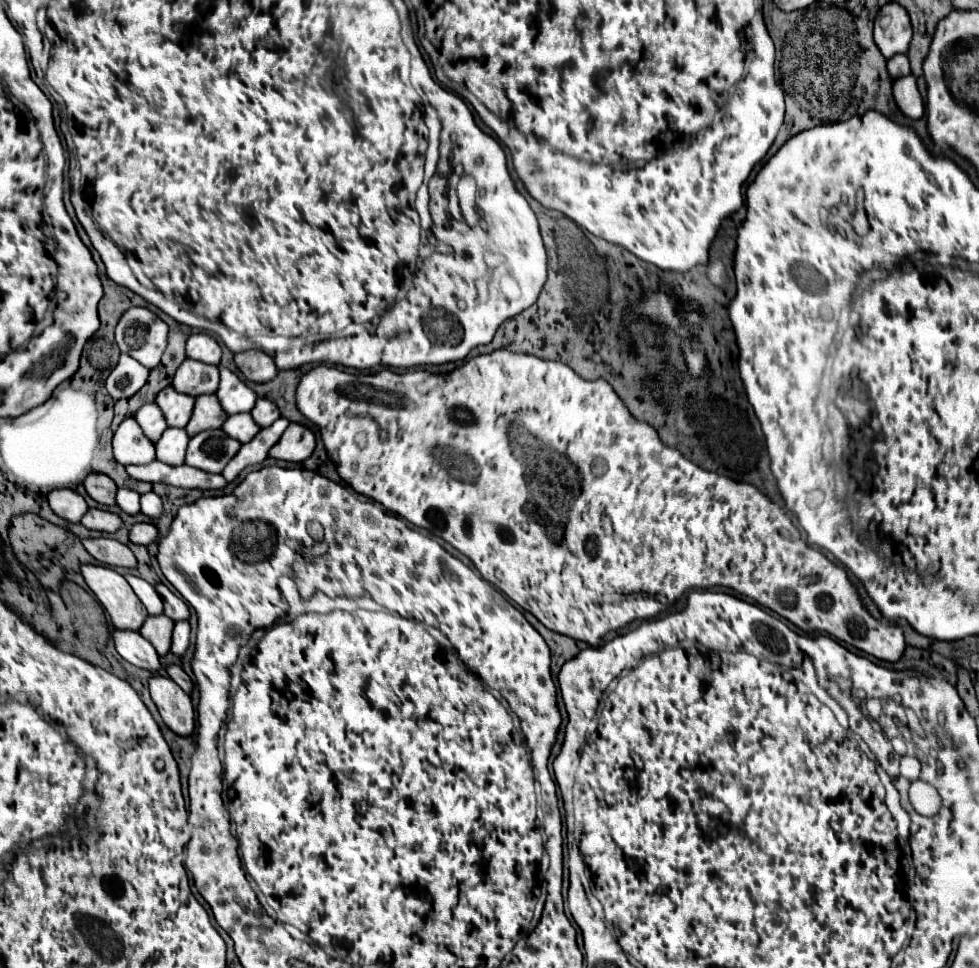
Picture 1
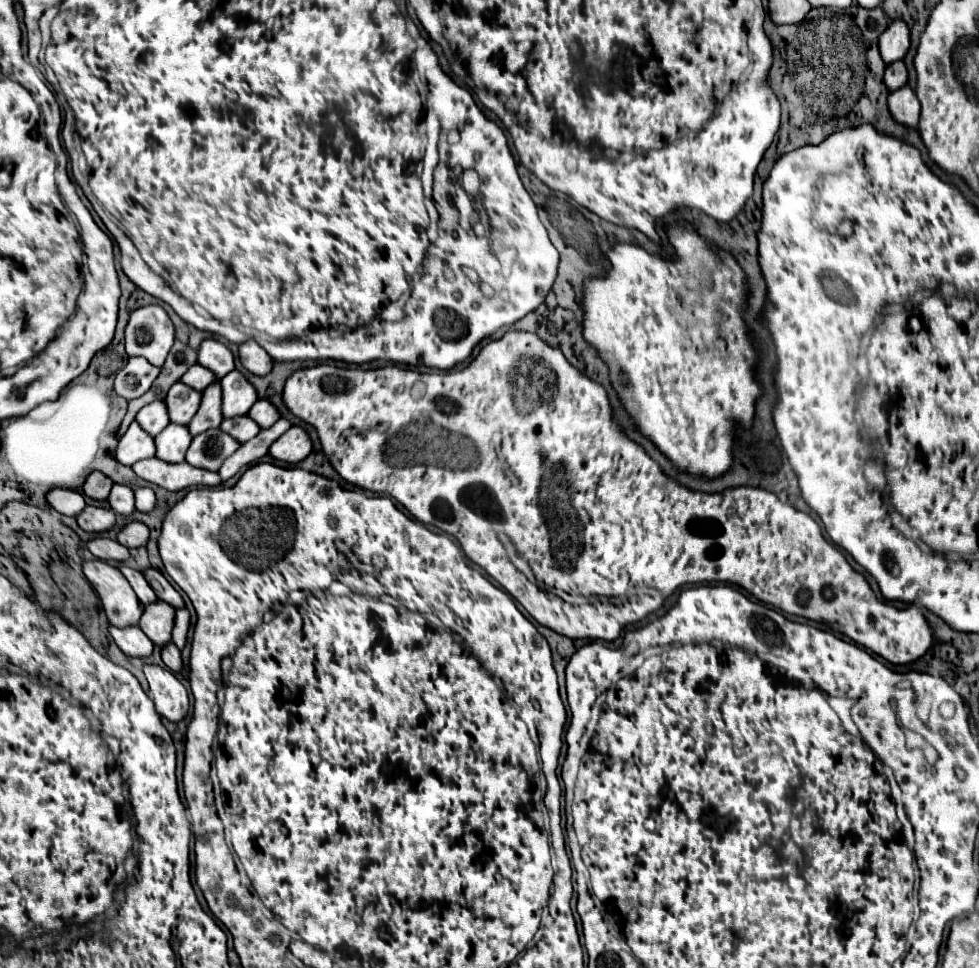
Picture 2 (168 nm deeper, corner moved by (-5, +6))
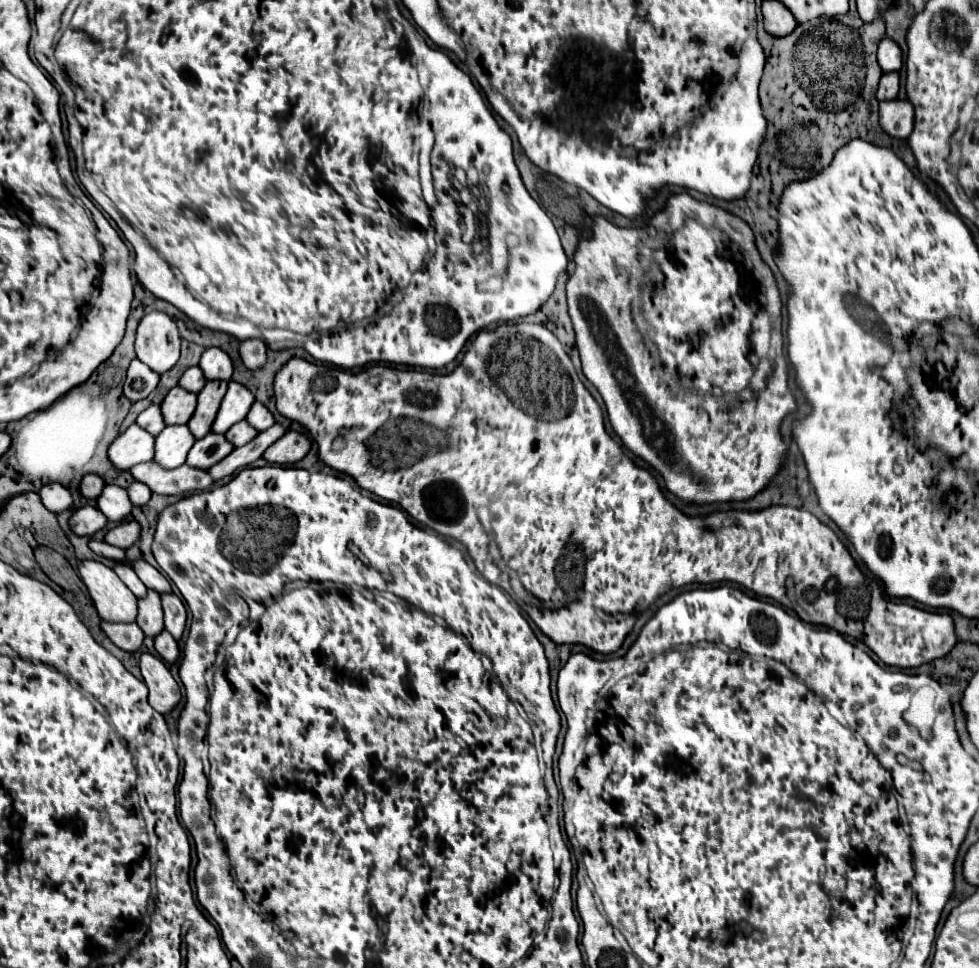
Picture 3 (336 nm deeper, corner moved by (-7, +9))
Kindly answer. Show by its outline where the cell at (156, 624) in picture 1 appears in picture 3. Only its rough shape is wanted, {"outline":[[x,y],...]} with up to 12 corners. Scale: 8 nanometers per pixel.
{"outline":[[152,589],[138,599],[136,623],[146,637],[164,629],[160,595]]}

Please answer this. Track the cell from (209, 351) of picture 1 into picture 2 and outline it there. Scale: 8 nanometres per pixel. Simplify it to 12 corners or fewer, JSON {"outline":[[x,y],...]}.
{"outline":[[214,338],[202,340],[198,362],[222,378],[234,370],[232,352]]}

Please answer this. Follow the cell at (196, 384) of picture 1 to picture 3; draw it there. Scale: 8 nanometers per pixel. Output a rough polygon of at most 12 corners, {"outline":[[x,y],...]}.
{"outline":[[200,367],[186,369],[180,387],[200,393],[206,379]]}

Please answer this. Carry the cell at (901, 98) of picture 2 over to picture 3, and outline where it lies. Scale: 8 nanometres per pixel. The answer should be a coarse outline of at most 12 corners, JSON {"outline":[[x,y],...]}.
{"outline":[[908,101],[880,103],[880,127],[906,139],[914,127]]}

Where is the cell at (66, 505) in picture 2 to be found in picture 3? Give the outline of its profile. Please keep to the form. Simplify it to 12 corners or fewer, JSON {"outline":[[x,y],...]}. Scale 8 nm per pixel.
{"outline":[[58,483],[40,489],[48,511],[60,513],[72,505],[72,495]]}

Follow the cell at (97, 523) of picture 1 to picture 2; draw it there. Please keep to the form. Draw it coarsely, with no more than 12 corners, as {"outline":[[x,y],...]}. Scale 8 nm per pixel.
{"outline":[[86,506],[76,516],[84,532],[106,532],[116,514],[106,508]]}

